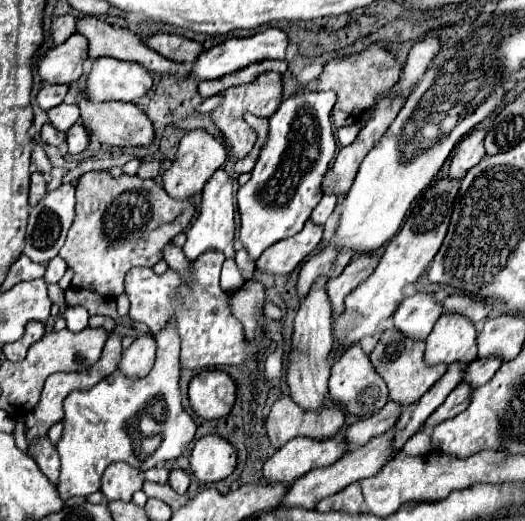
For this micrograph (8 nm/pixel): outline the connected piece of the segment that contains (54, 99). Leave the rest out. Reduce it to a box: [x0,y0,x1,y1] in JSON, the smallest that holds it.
[37,85,67,109]

